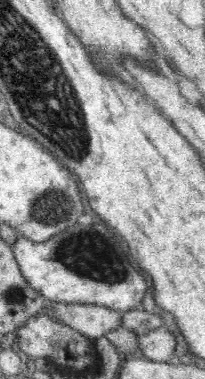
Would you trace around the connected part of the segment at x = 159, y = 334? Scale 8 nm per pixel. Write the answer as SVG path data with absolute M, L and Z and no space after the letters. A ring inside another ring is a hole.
M165 327L138 335L138 337L137 346L139 346L141 357L159 363L176 362L174 355L176 339Z

